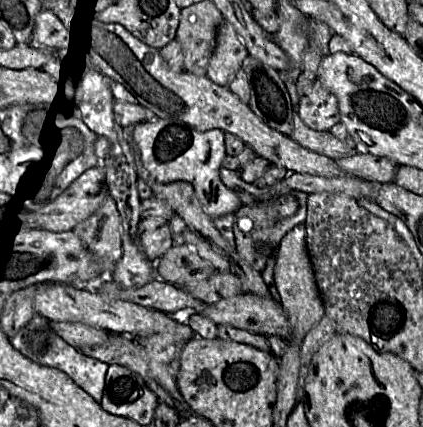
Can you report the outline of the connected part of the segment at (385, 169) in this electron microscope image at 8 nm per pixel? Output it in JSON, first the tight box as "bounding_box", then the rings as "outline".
{"bounding_box":[336,152,399,183],"outline":[[[367,152],[337,159],[336,163],[347,175],[380,183],[392,183],[399,166],[386,157]]]}

